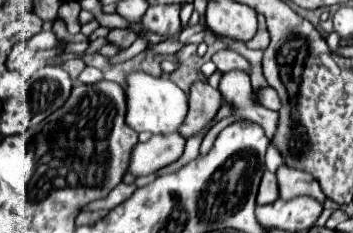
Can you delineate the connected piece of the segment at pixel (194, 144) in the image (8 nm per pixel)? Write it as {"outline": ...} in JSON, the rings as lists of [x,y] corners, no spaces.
{"outline":[[[202,129],[202,133],[198,133],[198,137],[190,137],[190,139],[188,139],[188,143],[186,143],[186,149],[184,149],[184,155],[182,155],[176,163],[172,163],[172,165],[168,165],[168,167],[160,169],[160,171],[158,171],[158,175],[174,173],[174,171],[178,171],[182,165],[186,165],[188,161],[196,159],[196,157],[198,157],[198,153],[200,153],[200,143],[202,143],[204,135],[206,135],[206,129]]]}

